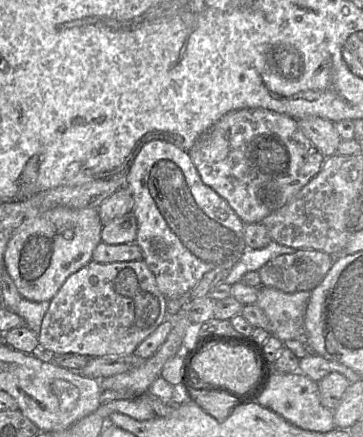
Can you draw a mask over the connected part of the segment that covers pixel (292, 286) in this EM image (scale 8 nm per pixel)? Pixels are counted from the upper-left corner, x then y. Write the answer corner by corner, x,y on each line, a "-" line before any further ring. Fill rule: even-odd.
297,249
263,265
258,273
262,285
286,293
313,290
326,276
334,257
319,250

